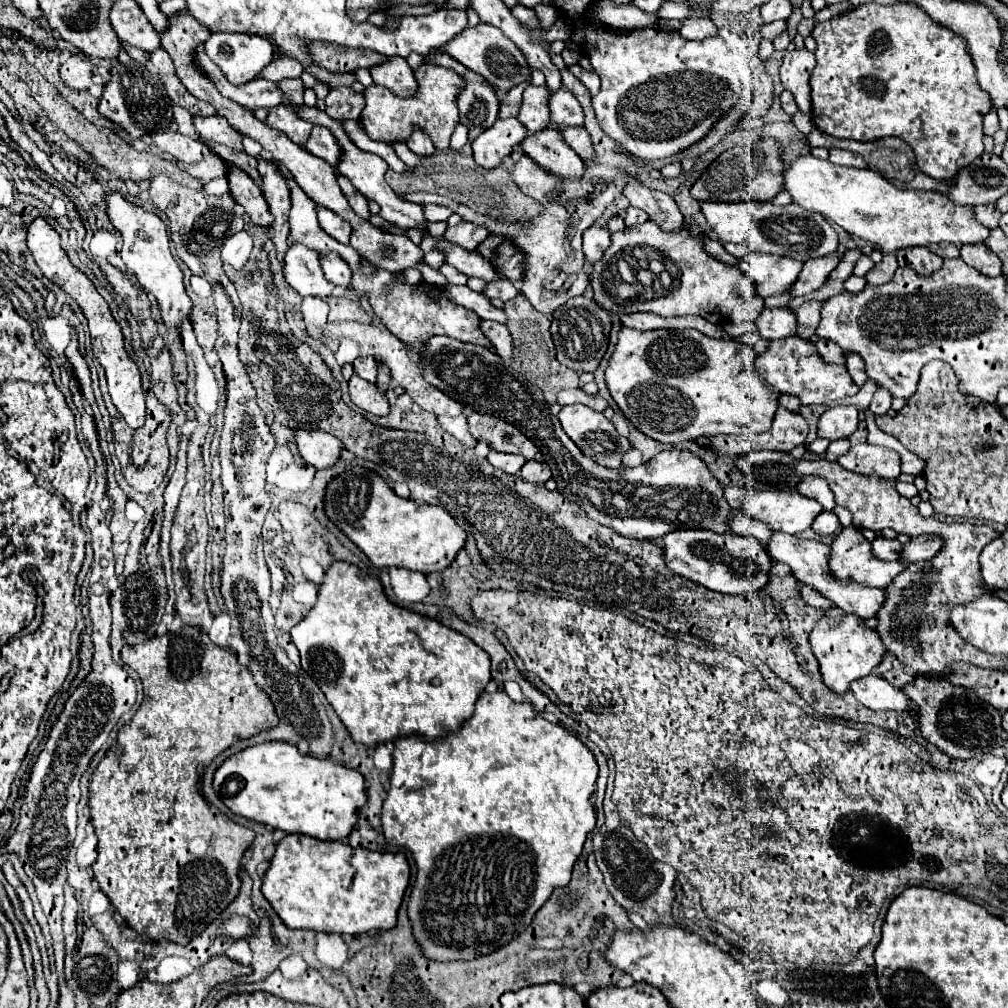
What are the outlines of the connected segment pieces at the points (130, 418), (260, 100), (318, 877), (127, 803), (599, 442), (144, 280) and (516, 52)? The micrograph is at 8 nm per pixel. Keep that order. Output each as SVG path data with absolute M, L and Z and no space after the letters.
M36 217L28 229L28 247L38 263L38 267L42 269L42 273L54 281L60 289L64 289L68 295L72 295L76 299L76 303L80 305L82 313L88 319L88 327L90 327L90 335L92 335L92 347L94 347L94 355L100 361L100 365L106 371L106 379L108 379L108 389L112 395L112 403L116 405L118 413L124 417L124 421L128 423L130 429L138 429L142 427L144 419L146 419L146 405L144 405L144 393L142 393L142 383L140 383L140 371L138 365L128 357L126 349L124 349L124 337L120 331L120 325L116 323L116 319L112 317L108 303L102 299L102 295L96 291L94 283L78 269L72 265L72 261L68 259L66 251L60 247L60 235L58 231L44 219L44 217Z
M200 45L196 49L196 61L202 67L202 71L214 81L214 85L218 87L220 93L224 97L240 103L242 107L250 107L250 109L268 107L270 109L270 107L276 107L280 103L286 103L286 99L282 95L282 89L272 81L254 79L248 85L232 85L232 83L228 83L228 79L222 75L222 71L214 63L210 63L210 59L206 57L204 45Z
M286 835L278 845L276 845L276 853L270 861L270 867L262 879L262 895L266 897L266 901L272 905L272 909L278 913L278 917L286 923L286 927L290 929L312 929L312 931L322 931L322 933L340 933L340 935L360 935L360 933L368 933L368 931L386 931L390 927L394 927L396 919L398 919L398 907L402 903L404 891L408 887L410 881L410 865L404 857L404 853L378 853L378 851L370 851L364 847L350 847L344 841L314 841L312 837L306 835Z
M182 627L176 633L152 637L138 647L122 649L122 661L140 675L144 699L136 715L118 731L118 743L108 749L94 771L88 805L98 835L98 859L92 871L114 909L138 935L186 945L238 895L240 859L256 835L250 827L224 817L204 799L198 769L232 747L240 737L248 739L276 727L278 717L266 691L254 683L246 667L238 665L230 649L214 645L194 627Z
M564 405L562 411L558 413L558 419L566 431L566 435L578 445L578 449L590 457L592 461L604 465L604 467L620 467L622 465L622 455L628 451L630 443L626 437L622 437L616 427L612 425L612 421L608 421L602 413L592 411L586 405Z
M108 191L106 211L108 211L108 217L110 217L112 225L116 227L116 231L120 231L120 235L124 239L122 259L124 259L126 267L130 271L134 271L136 277L138 277L138 283L158 299L164 325L180 329L182 327L182 317L190 317L192 303L190 303L190 297L184 291L182 271L180 271L178 263L174 261L174 257L170 253L168 229L164 225L164 221L156 213L144 211L142 207L130 203L118 191Z
M478 23L476 27L468 27L466 31L458 33L450 43L446 43L446 47L442 47L442 51L462 63L466 69L482 75L488 83L494 83L500 93L510 91L514 85L530 77L530 67L522 51L510 39L506 39L506 35L498 27L488 23Z

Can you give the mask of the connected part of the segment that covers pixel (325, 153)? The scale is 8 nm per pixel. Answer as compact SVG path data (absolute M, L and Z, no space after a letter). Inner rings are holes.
M312 127L310 139L306 139L304 149L308 149L312 155L328 161L332 167L336 167L340 159L340 147L336 143L336 137L326 127Z

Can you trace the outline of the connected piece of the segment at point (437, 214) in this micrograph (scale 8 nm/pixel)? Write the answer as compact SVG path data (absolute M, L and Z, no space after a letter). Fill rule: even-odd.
M435 204L424 206L424 216L429 222L447 221L453 211L446 207Z

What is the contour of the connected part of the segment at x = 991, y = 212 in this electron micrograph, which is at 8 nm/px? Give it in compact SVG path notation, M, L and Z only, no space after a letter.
M990 203L990 205L986 205L986 207L974 207L974 211L976 211L976 219L984 225L984 227L988 227L988 229L996 229L998 227L998 219L1000 219L1000 211L998 211L998 207L996 207L996 203Z

